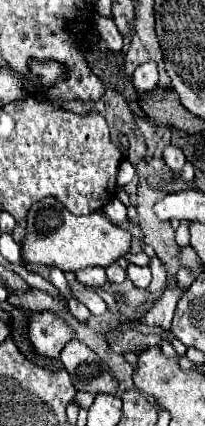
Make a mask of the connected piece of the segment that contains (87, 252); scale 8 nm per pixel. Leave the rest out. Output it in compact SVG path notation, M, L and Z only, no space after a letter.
M44 198L30 208L22 258L32 264L58 266L64 272L78 272L88 266L110 266L130 252L130 244L132 234L120 226L114 226L106 212L96 210L88 216L74 216L56 198Z

